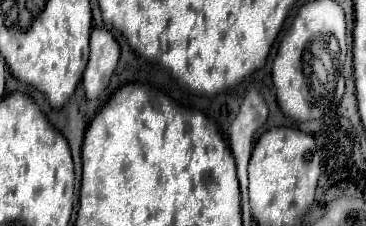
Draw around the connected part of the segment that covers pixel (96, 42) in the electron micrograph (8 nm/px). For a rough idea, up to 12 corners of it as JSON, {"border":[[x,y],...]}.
{"border":[[103,28],[91,32],[83,74],[87,98],[109,86],[119,62],[119,44]]}

